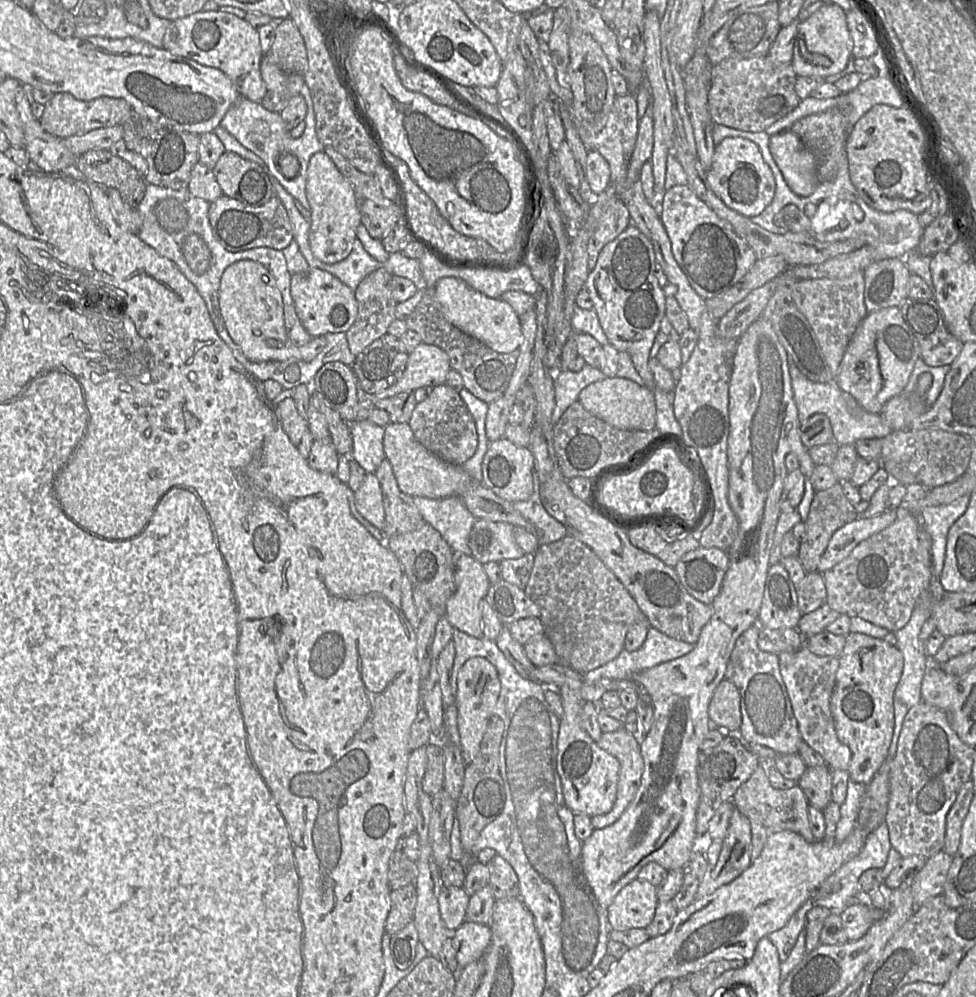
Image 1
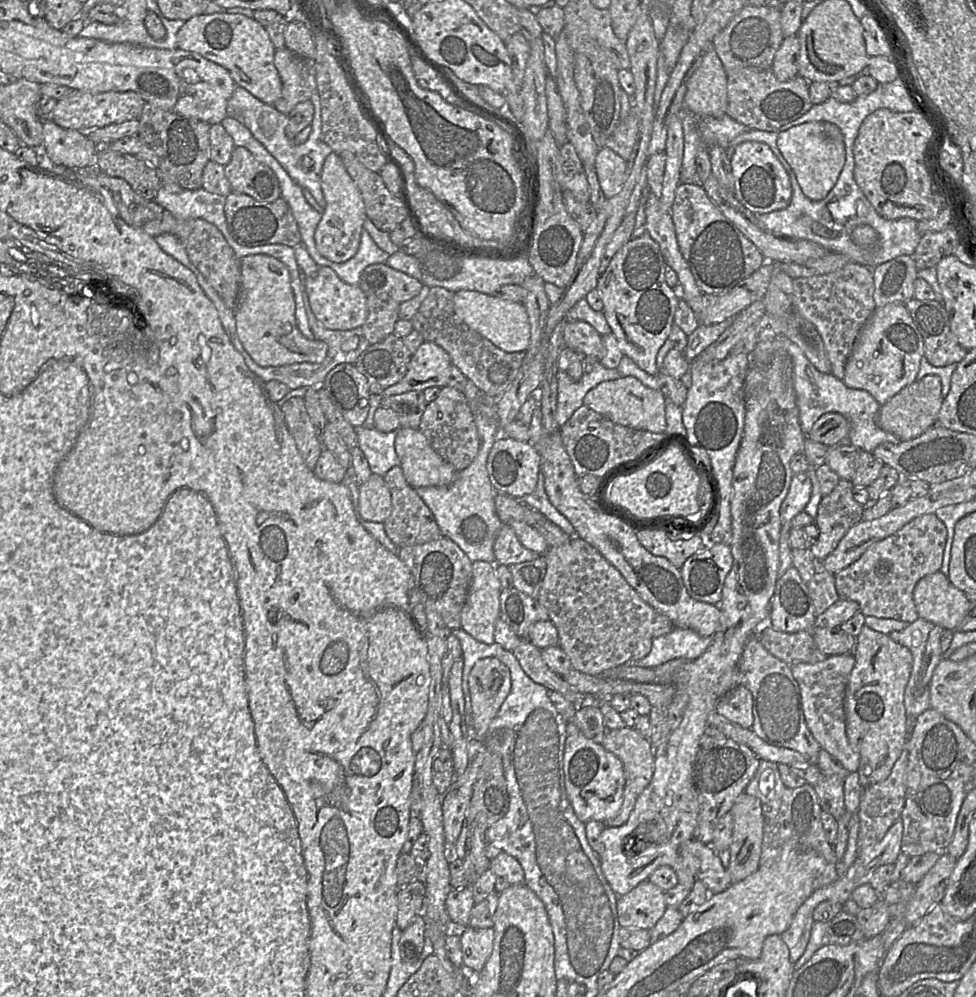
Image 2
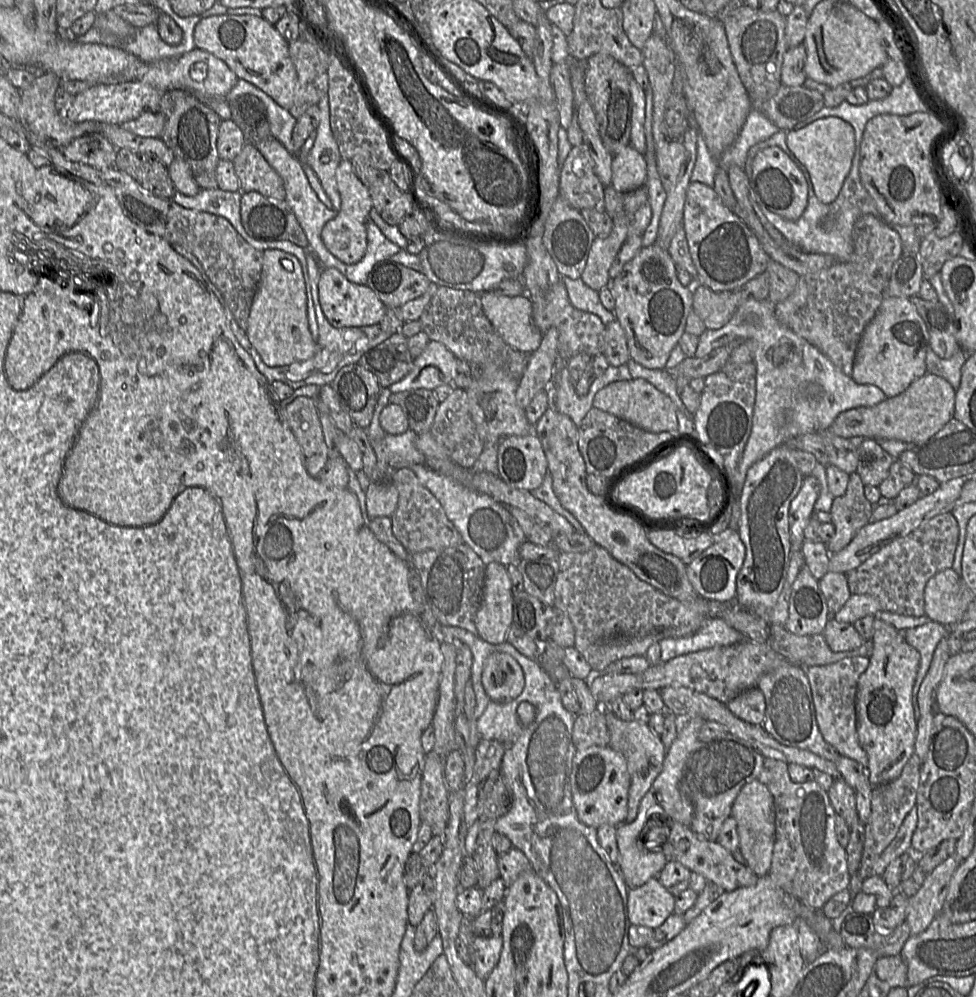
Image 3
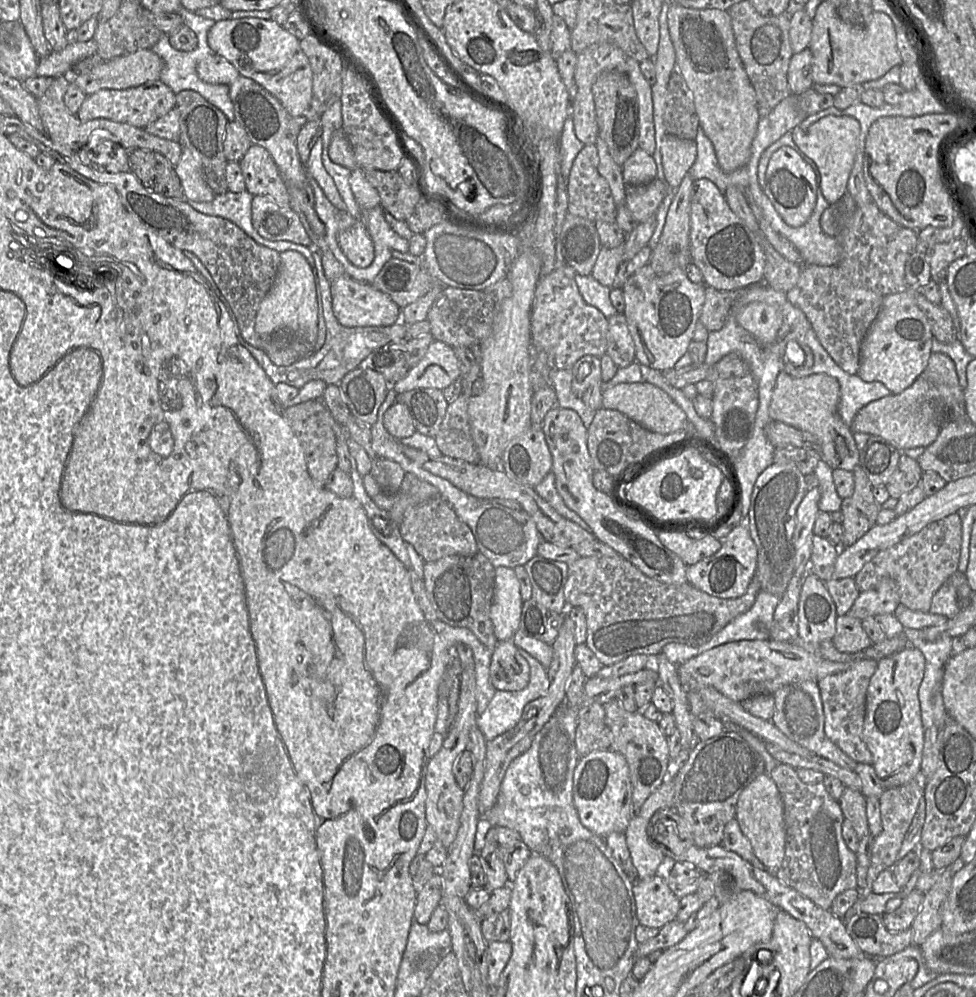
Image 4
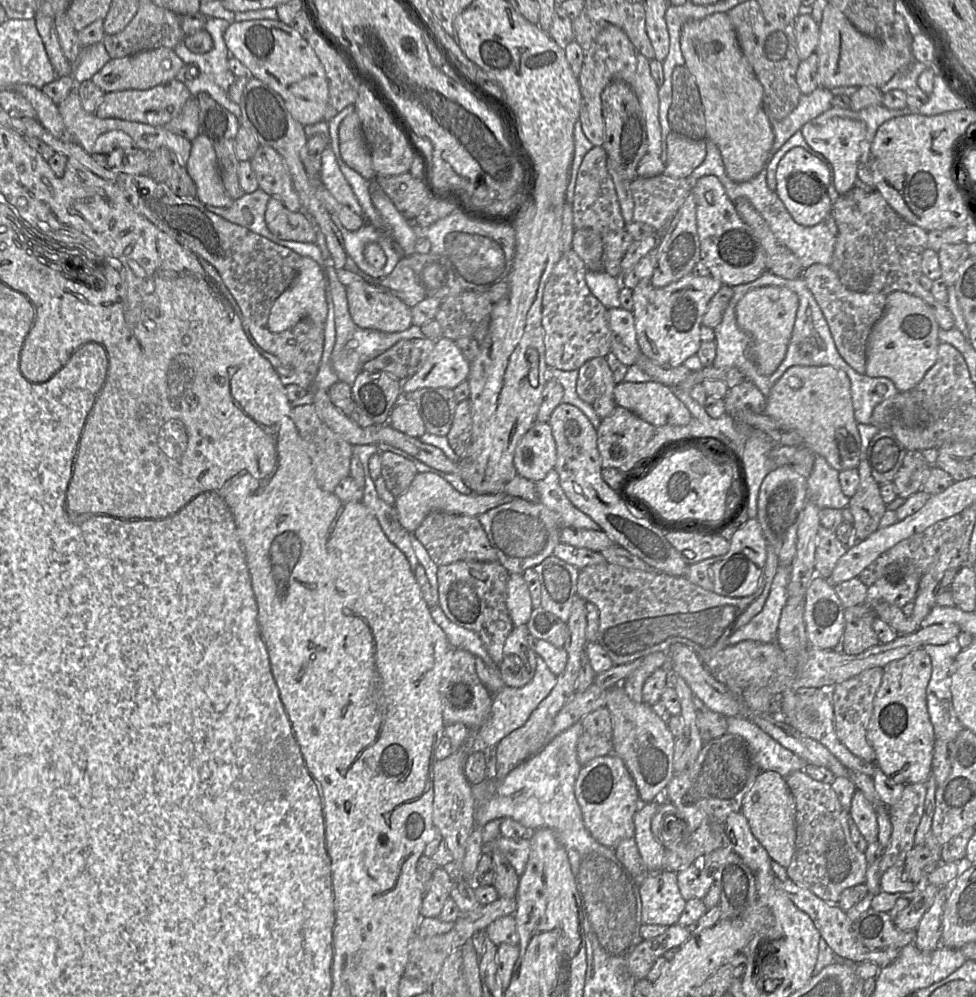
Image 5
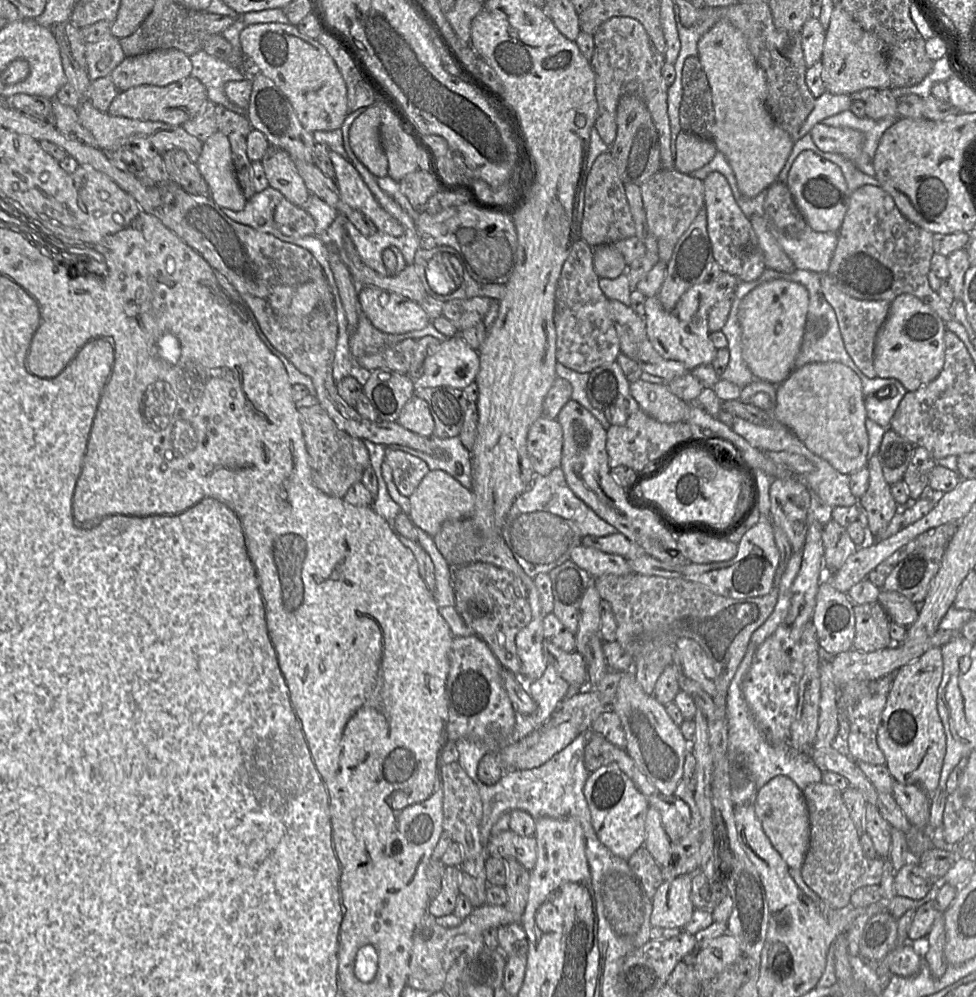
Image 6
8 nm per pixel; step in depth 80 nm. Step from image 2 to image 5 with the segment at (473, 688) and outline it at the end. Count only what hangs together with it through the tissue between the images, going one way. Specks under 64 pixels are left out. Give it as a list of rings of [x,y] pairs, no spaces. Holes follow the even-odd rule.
[[[526,624],[515,627],[507,637],[503,648],[502,660],[497,665],[505,687],[522,687],[534,677],[538,654],[533,649],[533,639]]]

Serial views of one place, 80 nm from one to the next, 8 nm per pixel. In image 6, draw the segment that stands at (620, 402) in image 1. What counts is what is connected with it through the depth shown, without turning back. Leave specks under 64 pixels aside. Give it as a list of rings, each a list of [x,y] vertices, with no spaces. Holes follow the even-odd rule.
[[[640,379],[630,382],[630,393],[640,409],[662,423],[682,422],[687,419],[690,404],[674,395],[667,384],[656,384]]]

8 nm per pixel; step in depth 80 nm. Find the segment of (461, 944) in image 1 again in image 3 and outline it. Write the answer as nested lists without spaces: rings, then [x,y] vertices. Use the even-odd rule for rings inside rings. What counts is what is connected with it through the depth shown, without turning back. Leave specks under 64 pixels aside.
[[[476,936],[471,945],[471,966],[484,981],[499,961],[503,946],[501,936]]]

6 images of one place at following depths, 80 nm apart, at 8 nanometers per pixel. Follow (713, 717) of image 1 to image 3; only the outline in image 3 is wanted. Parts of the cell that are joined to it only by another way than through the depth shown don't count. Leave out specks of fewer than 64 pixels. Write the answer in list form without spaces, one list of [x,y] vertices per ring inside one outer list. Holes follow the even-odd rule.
[[[754,687],[738,694],[726,706],[739,719],[753,725],[761,725],[765,715],[766,700],[764,694]]]

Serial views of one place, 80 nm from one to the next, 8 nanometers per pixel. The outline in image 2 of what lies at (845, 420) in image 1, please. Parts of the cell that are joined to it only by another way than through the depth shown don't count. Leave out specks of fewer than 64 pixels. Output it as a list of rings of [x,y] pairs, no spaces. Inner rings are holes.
[[[784,335],[759,342],[749,353],[749,363],[768,362],[774,353],[786,353],[792,362],[793,388],[799,411],[799,424],[806,435],[813,424],[825,413],[839,413],[850,422],[848,442],[857,449],[872,452],[883,443],[898,443],[896,435],[881,429],[876,422],[881,405],[866,390],[852,389],[831,373],[818,371],[806,358],[802,350]]]

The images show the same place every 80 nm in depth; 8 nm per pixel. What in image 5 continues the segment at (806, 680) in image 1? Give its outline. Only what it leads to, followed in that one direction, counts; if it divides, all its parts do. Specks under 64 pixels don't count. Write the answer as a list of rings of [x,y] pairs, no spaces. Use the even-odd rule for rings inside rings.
[[[871,668],[830,688],[833,725],[838,739],[853,755],[870,763],[876,762],[876,753],[868,742],[866,734],[882,676],[882,668]]]

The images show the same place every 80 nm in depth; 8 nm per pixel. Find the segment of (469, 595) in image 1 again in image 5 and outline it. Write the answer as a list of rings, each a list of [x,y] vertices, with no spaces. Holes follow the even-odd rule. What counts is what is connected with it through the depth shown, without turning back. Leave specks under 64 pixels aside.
[[[510,574],[506,605],[515,627],[527,623],[534,606],[528,586],[520,574]]]

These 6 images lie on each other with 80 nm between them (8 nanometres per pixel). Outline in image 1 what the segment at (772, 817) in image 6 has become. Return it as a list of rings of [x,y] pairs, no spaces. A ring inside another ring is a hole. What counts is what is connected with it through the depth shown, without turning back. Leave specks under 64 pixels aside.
[[[734,809],[727,835],[722,841],[721,851],[714,866],[702,877],[696,899],[701,899],[724,886],[753,862],[752,833],[749,819]]]

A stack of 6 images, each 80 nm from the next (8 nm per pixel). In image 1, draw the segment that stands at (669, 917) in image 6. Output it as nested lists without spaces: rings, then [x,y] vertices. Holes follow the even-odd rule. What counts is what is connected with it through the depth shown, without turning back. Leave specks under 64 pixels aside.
[[[639,879],[630,882],[608,907],[611,931],[646,929],[654,918],[658,902],[655,885]]]

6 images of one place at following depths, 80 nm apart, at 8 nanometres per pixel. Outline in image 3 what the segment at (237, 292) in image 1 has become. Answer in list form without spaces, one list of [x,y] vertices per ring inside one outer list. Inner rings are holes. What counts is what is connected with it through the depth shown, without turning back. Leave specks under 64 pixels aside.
[[[265,250],[262,257],[261,278],[244,332],[263,362],[270,367],[286,366],[307,360],[315,355],[317,343],[313,341],[309,329],[306,285],[301,263],[294,255],[280,250]]]

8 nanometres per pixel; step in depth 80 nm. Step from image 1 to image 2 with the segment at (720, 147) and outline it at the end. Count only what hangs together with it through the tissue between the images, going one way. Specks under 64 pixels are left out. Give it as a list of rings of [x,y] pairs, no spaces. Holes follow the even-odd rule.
[[[754,141],[741,142],[732,148],[729,159],[733,177],[732,194],[742,206],[759,216],[789,205],[792,197],[789,174],[768,145]]]

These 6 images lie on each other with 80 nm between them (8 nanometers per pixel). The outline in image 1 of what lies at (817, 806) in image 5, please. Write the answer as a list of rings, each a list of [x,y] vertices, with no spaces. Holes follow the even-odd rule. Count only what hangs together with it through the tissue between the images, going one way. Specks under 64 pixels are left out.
[[[762,758],[761,760],[761,766],[756,769],[748,781],[737,789],[732,799],[734,808],[750,821],[752,859],[755,860],[760,855],[769,835],[776,832],[792,831],[809,842],[821,841],[814,837],[811,830],[808,815],[810,803],[803,790],[799,786],[786,790],[774,788],[768,779],[769,769],[774,767],[774,759]]]

